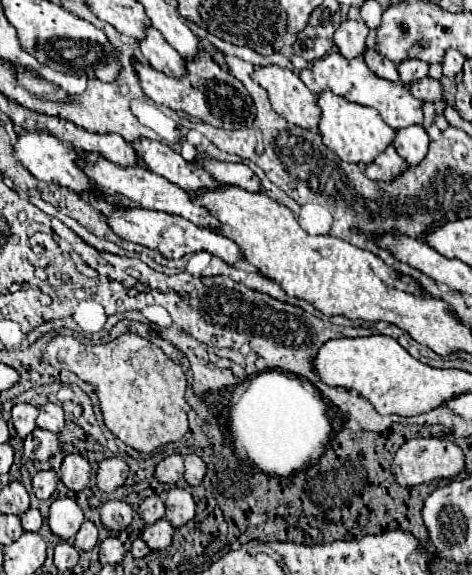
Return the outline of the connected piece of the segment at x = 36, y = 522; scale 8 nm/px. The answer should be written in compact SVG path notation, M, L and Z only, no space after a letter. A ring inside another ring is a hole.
M29 509L21 515L21 523L23 523L25 531L39 531L41 523L43 523L43 517L41 517L39 509Z

